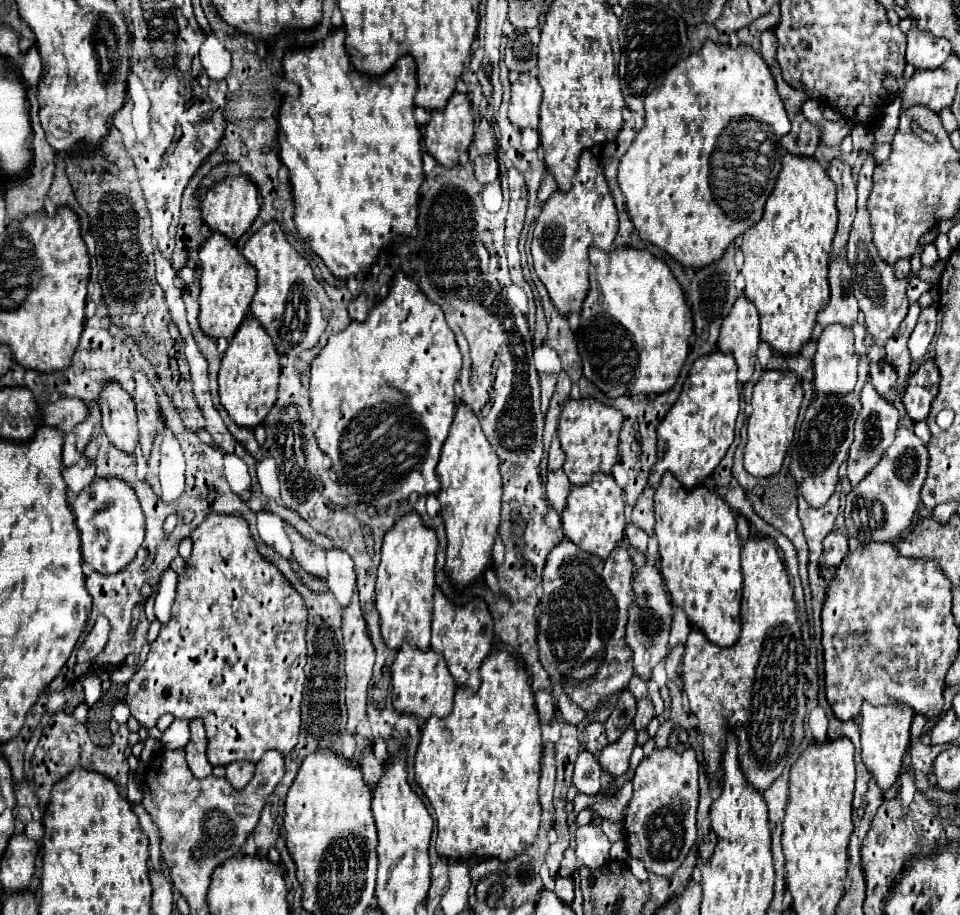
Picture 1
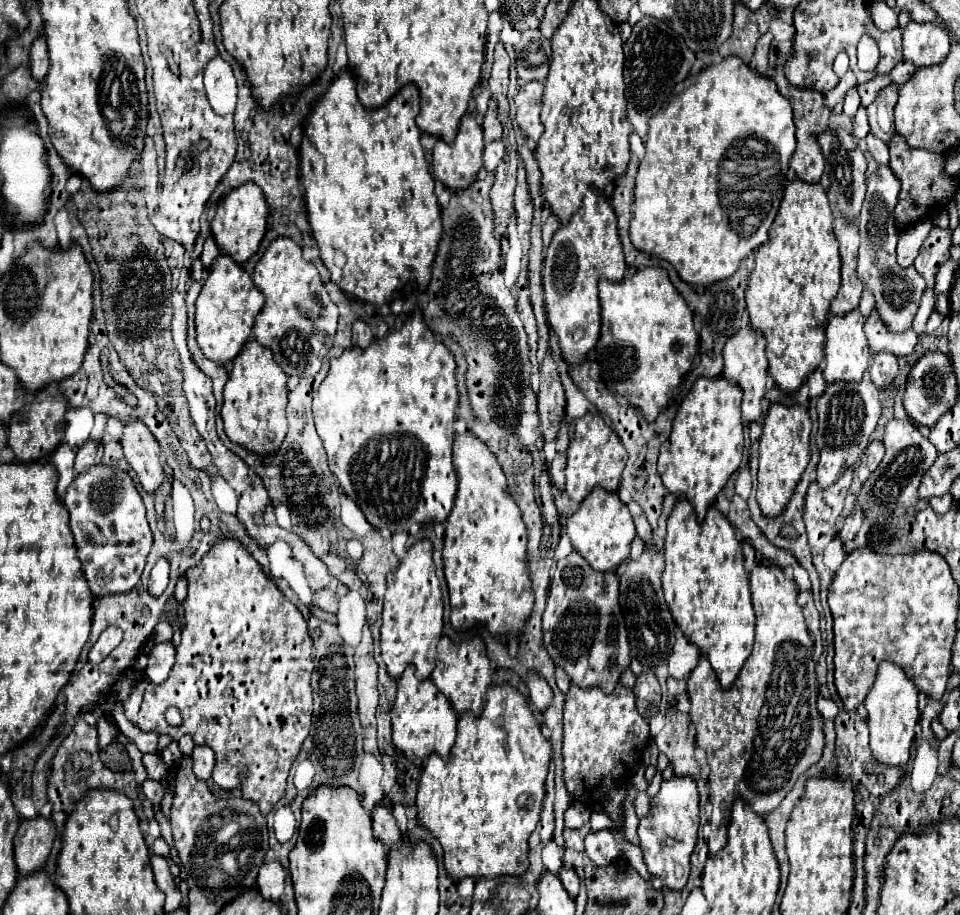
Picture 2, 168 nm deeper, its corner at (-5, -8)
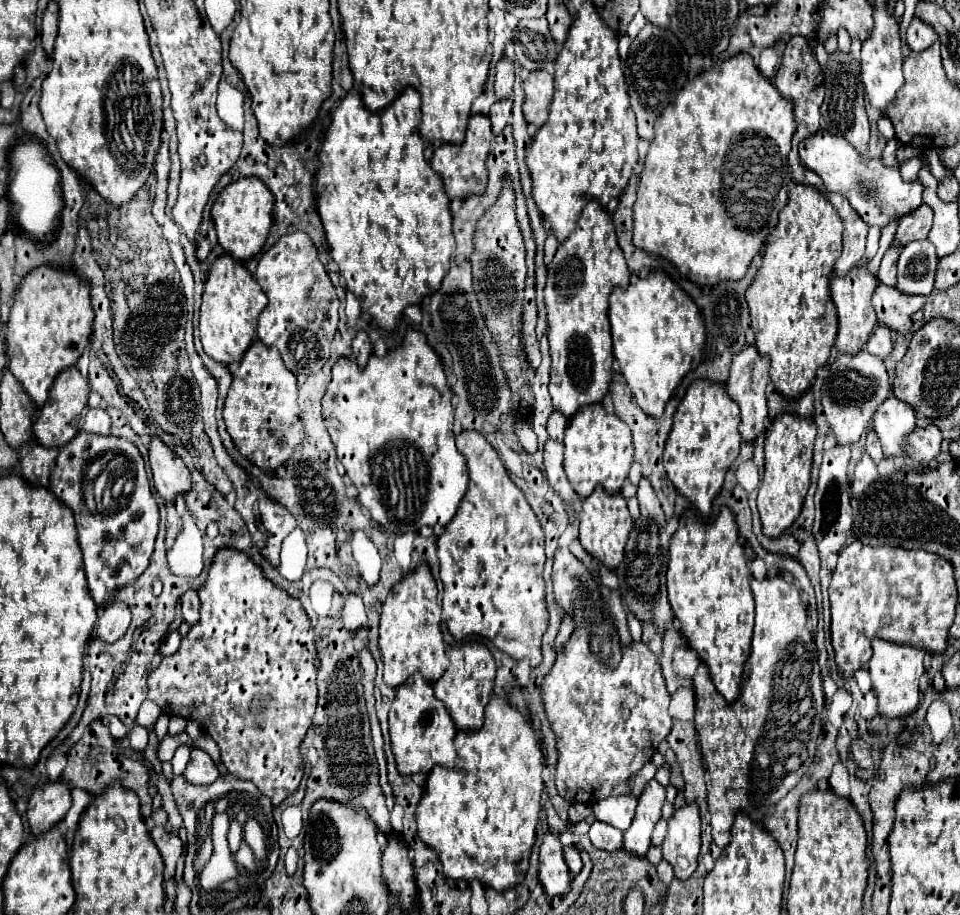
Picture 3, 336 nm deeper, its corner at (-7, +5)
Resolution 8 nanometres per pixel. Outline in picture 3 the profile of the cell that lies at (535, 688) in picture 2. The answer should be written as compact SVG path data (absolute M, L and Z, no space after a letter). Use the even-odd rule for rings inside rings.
M463 431L457 435L457 449L467 461L469 489L457 509L457 515L437 539L441 581L443 581L443 613L449 633L455 641L469 635L489 639L501 653L521 661L529 659L531 667L541 663L541 639L549 625L549 611L545 603L545 531L527 503L523 491L509 479L497 451L477 433Z

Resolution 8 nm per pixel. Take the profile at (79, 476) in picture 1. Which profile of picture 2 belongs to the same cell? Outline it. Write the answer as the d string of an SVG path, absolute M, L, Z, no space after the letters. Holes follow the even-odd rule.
M87 440L81 446L81 450L77 452L77 458L75 458L75 474L85 472L91 466L97 466L101 462L101 456L103 456L103 444L101 442Z

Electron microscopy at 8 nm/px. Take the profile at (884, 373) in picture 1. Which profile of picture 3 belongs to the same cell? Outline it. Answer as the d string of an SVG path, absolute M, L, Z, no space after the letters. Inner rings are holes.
M877 325L873 335L869 337L869 343L867 343L867 351L871 355L877 355L877 357L887 357L893 349L893 331L889 331L889 327L885 325Z

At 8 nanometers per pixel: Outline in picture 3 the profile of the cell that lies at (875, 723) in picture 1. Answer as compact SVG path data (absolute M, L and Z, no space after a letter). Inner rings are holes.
M873 639L873 657L869 661L869 673L873 689L879 699L879 713L883 717L907 717L919 705L919 679L925 673L923 667L925 649L913 645L891 643L885 639Z

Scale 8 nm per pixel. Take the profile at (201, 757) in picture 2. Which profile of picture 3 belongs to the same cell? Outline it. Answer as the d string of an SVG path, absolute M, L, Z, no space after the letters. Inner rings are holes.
M191 749L191 759L189 759L189 763L187 763L187 767L185 767L185 771L181 775L189 783L209 785L219 777L219 771L217 771L213 759L205 751Z

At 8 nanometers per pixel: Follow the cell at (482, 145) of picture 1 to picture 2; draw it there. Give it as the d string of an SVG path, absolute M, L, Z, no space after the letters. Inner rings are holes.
M491 98L491 100L489 100L487 114L485 114L485 118L483 118L483 136L485 136L485 142L499 140L501 134L503 134L503 126L501 126L501 122L497 120L497 102Z

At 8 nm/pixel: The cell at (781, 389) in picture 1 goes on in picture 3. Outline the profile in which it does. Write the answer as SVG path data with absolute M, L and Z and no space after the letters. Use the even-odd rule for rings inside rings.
M779 415L765 439L765 477L757 495L757 507L761 515L763 533L767 537L783 535L797 519L803 507L803 499L811 485L811 463L815 445L815 425L803 417Z

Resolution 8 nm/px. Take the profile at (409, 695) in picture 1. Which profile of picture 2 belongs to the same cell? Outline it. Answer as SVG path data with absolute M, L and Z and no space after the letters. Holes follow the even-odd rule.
M407 666L401 678L397 680L397 700L391 710L393 744L413 760L425 760L433 752L447 756L455 742L455 726L455 708L451 708L447 696L441 696L435 684L431 684L431 678L419 680L413 668Z

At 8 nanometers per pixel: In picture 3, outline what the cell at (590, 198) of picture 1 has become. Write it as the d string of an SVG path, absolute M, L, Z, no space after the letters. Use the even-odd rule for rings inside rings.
M589 201L577 221L575 231L557 249L547 271L545 307L549 321L551 381L549 393L553 407L573 417L579 407L599 403L613 379L613 345L609 327L609 295L613 287L629 285L629 269L617 243L611 217L597 201Z

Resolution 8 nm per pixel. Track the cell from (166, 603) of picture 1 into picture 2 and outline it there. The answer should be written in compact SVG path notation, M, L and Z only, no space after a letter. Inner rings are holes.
M167 640L167 642L161 642L157 644L151 654L149 654L149 664L147 664L147 678L151 682L163 682L173 666L173 660L175 660L175 646L173 646L173 640Z

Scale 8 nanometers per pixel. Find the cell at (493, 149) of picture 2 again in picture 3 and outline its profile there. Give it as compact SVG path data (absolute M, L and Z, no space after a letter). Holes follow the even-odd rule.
M511 97L509 99L497 99L493 105L491 105L491 113L489 113L489 119L491 119L491 125L493 125L493 133L499 135L503 131L503 127L507 125L509 117L511 117Z

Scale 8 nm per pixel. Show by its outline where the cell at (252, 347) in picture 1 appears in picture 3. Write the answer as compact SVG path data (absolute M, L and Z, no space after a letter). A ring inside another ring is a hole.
M255 341L245 351L237 371L233 373L233 383L225 399L223 419L227 423L227 433L231 435L239 453L261 471L273 475L293 457L295 447L303 443L297 379L281 363L281 355L275 347L267 347L261 341Z

